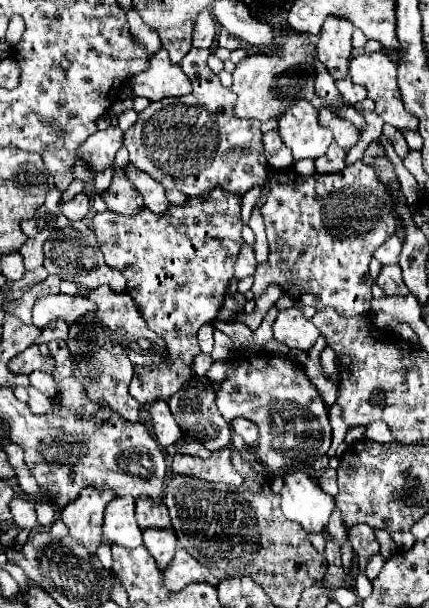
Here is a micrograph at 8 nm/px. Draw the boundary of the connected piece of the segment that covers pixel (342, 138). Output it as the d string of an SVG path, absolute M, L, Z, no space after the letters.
M326 109L320 111L320 125L332 129L334 141L336 141L344 151L348 151L348 149L350 149L352 145L356 145L358 139L360 139L360 133L356 133L356 127L354 127L348 119L342 119L342 117L334 115L332 111L326 111Z

